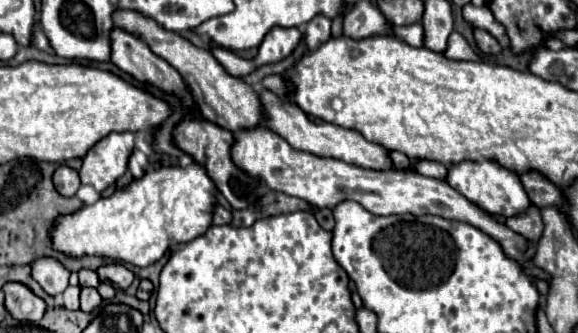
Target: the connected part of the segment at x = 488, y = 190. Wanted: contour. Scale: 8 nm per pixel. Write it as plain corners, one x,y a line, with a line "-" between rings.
461,161
461,163
449,165
447,183
491,215
511,217
531,205
529,197
525,197
525,189
519,181
519,175
501,167
497,161

